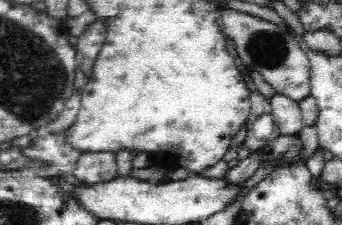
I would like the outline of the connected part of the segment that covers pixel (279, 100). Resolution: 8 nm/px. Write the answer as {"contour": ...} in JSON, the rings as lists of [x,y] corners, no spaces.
{"contour":[[[274,93],[268,100],[274,125],[279,134],[298,134],[303,127],[298,103],[283,94]]]}

